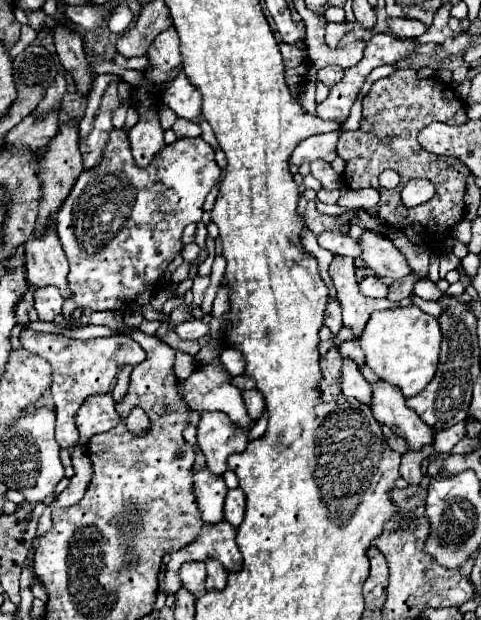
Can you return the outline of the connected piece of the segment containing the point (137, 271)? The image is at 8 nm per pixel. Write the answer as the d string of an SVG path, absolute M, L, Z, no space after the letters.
M112 130L110 140L106 144L106 150L102 154L102 162L100 166L92 168L92 170L84 170L80 174L80 178L76 180L74 188L70 190L68 198L64 200L64 204L60 206L58 214L56 214L56 230L58 230L58 238L62 242L62 248L66 252L66 258L70 262L70 272L68 272L68 288L70 288L70 298L64 302L64 318L70 318L68 314L74 310L130 310L136 312L140 308L144 308L146 304L150 304L150 300L156 296L156 292L162 286L162 276L168 268L168 264L182 252L184 244L182 244L182 230L192 224L192 222L200 222L202 218L202 204L210 192L210 188L216 184L220 176L220 168L214 160L214 150L208 142L204 142L200 136L198 138L178 138L174 144L164 146L164 150L154 158L152 166L148 168L136 168L136 164L132 162L132 154L130 154L130 142L124 130Z

